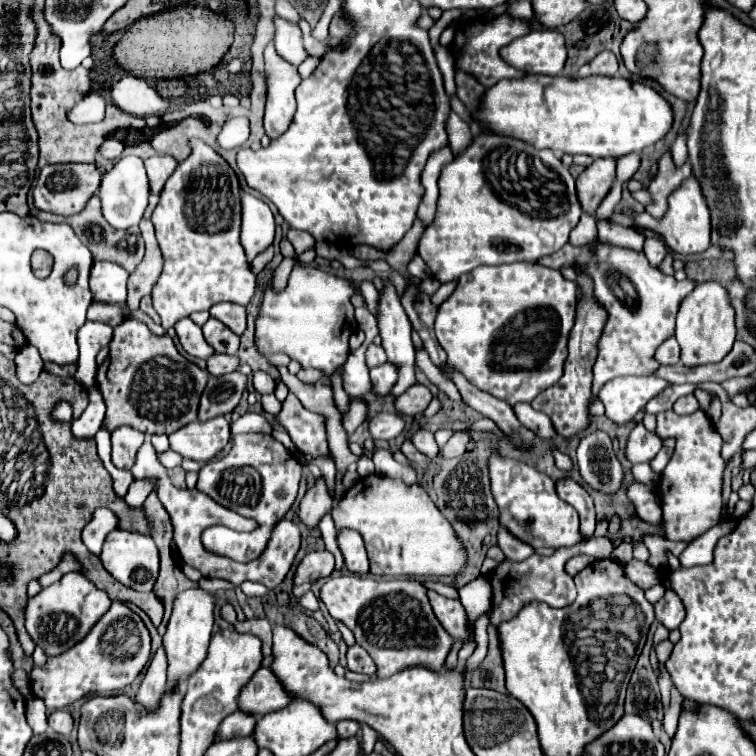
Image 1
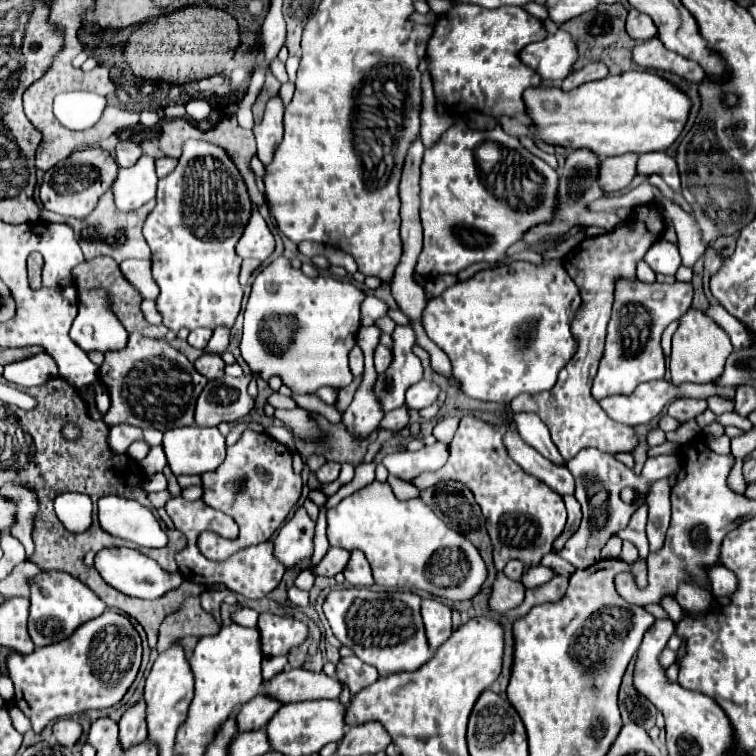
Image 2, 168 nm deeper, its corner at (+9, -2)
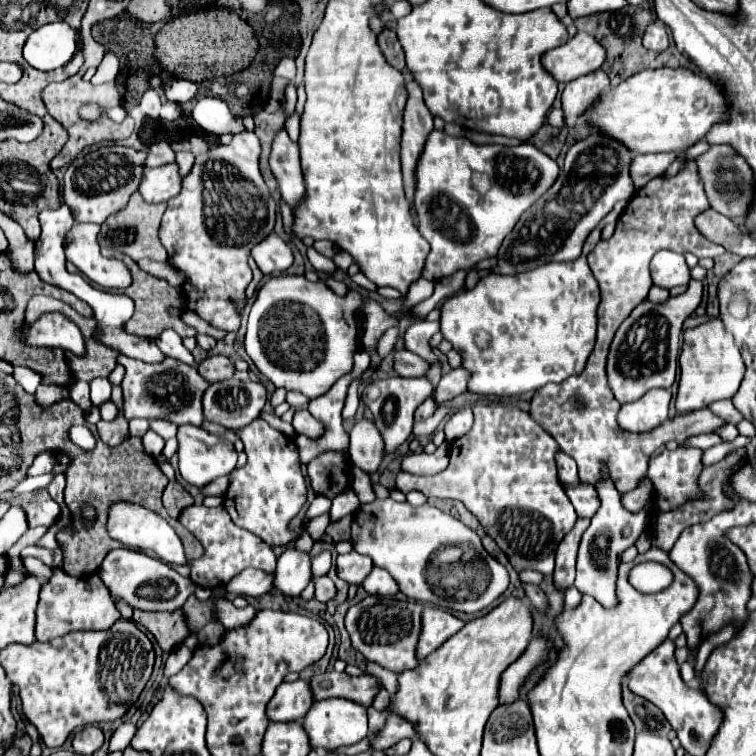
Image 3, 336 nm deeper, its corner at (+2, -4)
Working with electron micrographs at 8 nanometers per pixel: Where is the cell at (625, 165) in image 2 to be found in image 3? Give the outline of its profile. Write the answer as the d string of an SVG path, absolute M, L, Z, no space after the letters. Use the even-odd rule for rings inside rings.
M668 152L668 154L638 154L634 156L634 160L630 162L630 176L634 180L634 188L642 188L646 182L650 182L652 178L658 178L672 162L674 162L676 154Z

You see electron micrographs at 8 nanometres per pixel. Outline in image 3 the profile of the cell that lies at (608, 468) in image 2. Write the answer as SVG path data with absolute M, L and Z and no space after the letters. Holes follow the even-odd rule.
M602 466L602 476L598 478L598 484L594 484L598 496L600 496L600 508L592 516L592 522L588 530L582 534L580 548L578 548L578 562L576 562L576 588L582 594L588 594L596 598L602 606L610 608L616 604L616 572L620 564L620 554L636 542L636 538L642 534L644 526L648 524L650 504L638 512L630 512L622 506L622 496L614 488L614 482L610 480L610 474L606 472L606 466Z

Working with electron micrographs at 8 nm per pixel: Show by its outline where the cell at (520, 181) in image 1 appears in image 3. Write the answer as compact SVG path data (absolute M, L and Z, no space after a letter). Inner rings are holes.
M432 130L424 144L416 168L416 212L418 212L418 230L430 244L430 254L422 276L426 280L444 278L458 270L472 270L480 260L492 258L498 254L502 240L514 230L514 224L520 220L522 212L530 208L558 178L558 164L540 152L530 142L518 146L502 144L472 144L468 138L452 138L444 132Z

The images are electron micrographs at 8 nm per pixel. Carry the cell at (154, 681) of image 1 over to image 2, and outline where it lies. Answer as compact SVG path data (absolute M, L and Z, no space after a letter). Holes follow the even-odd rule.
M139 700L133 708L129 708L119 720L119 744L121 750L129 750L147 740L147 724L145 724L145 706Z

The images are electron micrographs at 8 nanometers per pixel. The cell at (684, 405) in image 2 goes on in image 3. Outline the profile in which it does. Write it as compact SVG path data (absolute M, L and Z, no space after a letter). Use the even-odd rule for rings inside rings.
M728 400L714 402L714 404L710 404L710 408L712 408L712 412L718 412L718 416L722 416L722 420L726 420L728 424L736 424L736 422L742 420L740 412L738 412L738 410L734 408L734 404L728 402Z

